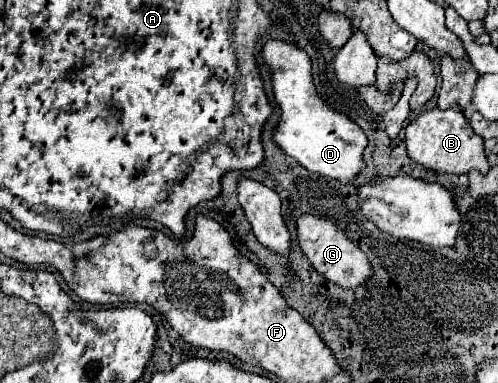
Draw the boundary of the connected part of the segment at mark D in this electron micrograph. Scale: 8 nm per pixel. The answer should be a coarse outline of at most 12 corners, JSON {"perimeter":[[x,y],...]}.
{"perimeter":[[267,41],[281,107],[275,143],[311,173],[351,183],[367,137],[317,93],[303,49]]}

